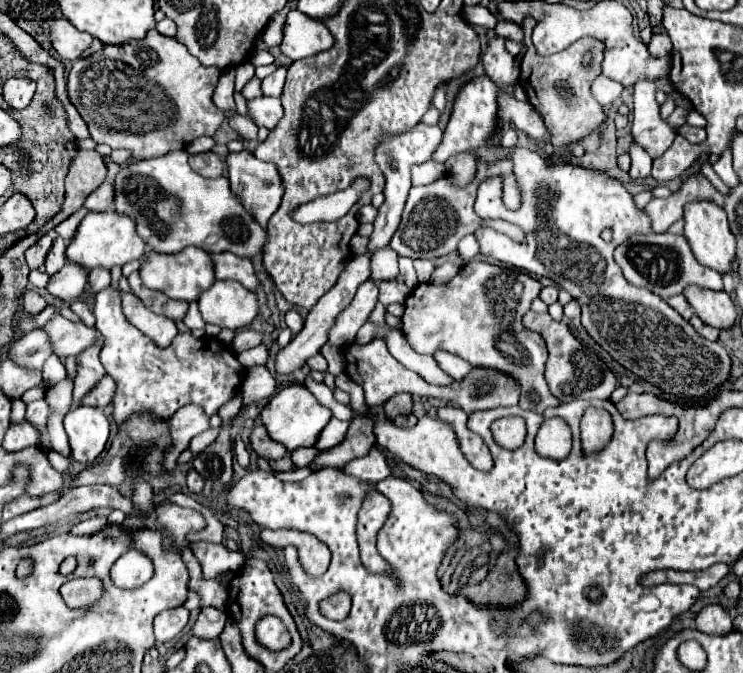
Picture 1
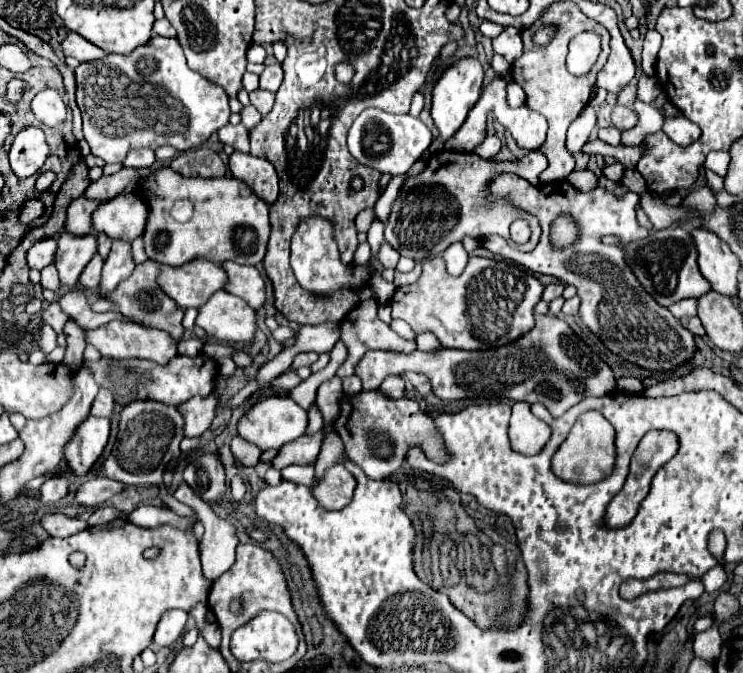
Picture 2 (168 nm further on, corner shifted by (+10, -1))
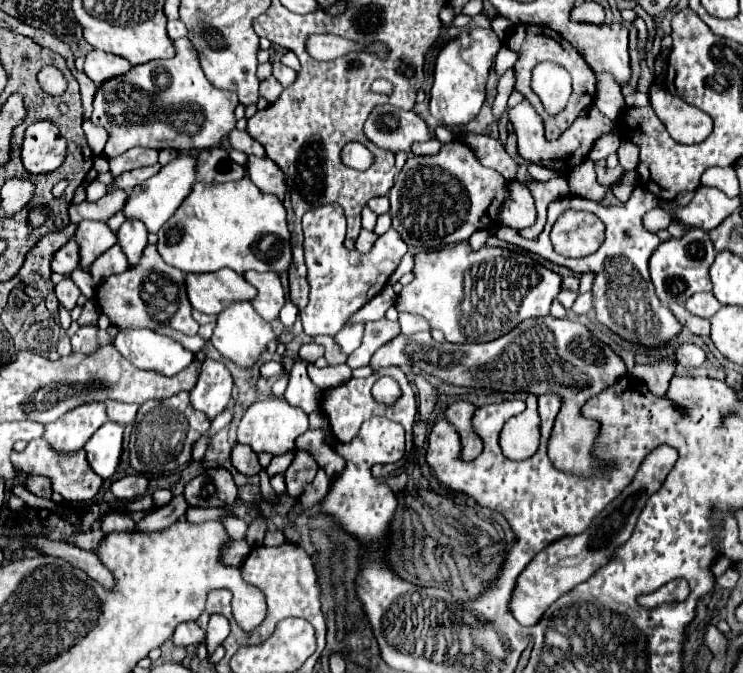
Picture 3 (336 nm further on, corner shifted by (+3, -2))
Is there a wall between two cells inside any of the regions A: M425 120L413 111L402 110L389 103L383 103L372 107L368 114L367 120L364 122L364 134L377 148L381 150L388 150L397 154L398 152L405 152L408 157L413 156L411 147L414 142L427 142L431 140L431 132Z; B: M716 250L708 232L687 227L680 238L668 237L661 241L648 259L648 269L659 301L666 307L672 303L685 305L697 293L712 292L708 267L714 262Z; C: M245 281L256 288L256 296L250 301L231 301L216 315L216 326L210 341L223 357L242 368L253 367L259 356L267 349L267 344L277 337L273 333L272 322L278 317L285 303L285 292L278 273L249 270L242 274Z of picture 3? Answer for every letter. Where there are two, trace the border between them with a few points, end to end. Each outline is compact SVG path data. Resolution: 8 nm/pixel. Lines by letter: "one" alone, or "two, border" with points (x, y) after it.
A: one
B: one
C: two, border (250, 301), (252, 307), (269, 322)

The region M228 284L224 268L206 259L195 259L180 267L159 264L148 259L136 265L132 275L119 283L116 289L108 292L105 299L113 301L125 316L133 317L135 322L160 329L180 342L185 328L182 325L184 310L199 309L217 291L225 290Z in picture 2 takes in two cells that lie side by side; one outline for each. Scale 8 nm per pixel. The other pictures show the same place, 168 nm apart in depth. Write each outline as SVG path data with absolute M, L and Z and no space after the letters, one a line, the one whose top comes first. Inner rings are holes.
M195 259L180 267L160 264L160 275L157 276L157 284L172 298L183 310L188 308L199 309L201 305L209 301L217 291L225 290L228 284L227 274L224 268L217 263L212 263L206 259Z
M148 259L148 261L136 265L132 275L119 283L114 291L108 292L105 299L116 303L117 309L123 315L133 317L135 322L165 331L176 342L180 342L185 332L182 325L184 310L172 298L168 297L168 294L164 293L164 290L160 288L160 284L157 284L157 276L159 275L160 264Z

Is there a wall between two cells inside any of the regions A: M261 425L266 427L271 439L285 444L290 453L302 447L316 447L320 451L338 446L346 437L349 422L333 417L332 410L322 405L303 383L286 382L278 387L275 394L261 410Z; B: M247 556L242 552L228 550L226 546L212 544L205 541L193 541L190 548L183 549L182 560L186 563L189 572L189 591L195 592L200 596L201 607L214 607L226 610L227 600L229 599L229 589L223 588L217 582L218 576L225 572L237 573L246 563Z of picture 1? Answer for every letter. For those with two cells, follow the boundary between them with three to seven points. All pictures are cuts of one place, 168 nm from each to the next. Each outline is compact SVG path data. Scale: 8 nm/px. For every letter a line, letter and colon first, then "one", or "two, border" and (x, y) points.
A: two, border (332, 416), (317, 437), (316, 446)
B: two, border (190, 547), (191, 552), (200, 564), (201, 572), (207, 578), (216, 579)

